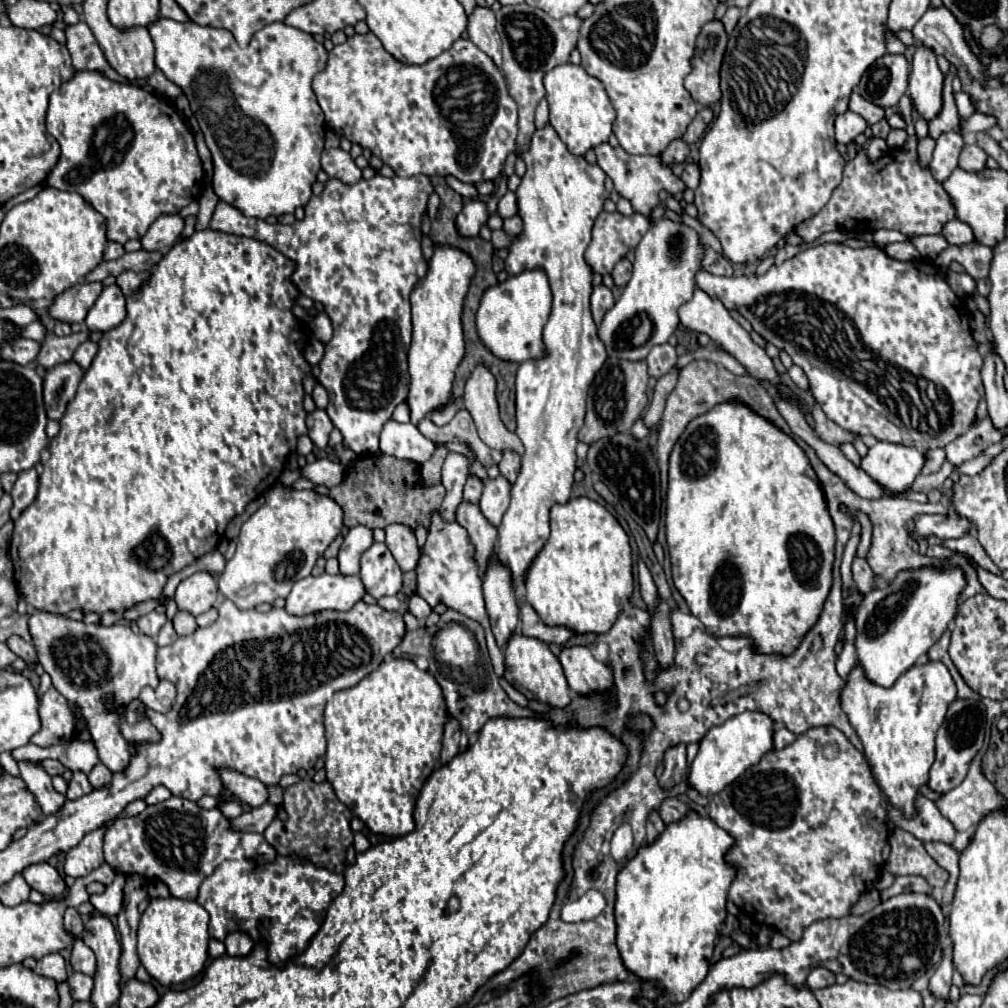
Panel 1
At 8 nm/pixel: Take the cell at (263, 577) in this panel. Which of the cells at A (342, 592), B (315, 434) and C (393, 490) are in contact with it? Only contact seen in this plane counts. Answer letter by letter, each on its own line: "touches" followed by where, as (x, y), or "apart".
A: touches (294, 583)
B: apart
C: touches (339, 507)

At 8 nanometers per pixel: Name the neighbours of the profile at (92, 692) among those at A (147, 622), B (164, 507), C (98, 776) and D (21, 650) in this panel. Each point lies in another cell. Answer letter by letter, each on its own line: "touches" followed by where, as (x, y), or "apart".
A: touches (145, 634)
B: touches (49, 611)
C: touches (106, 766)
D: touches (35, 653)

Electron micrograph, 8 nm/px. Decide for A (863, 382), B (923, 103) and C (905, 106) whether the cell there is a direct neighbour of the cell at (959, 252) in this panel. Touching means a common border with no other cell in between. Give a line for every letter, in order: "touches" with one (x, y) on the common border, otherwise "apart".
A: touches (938, 267)
B: apart
C: apart

